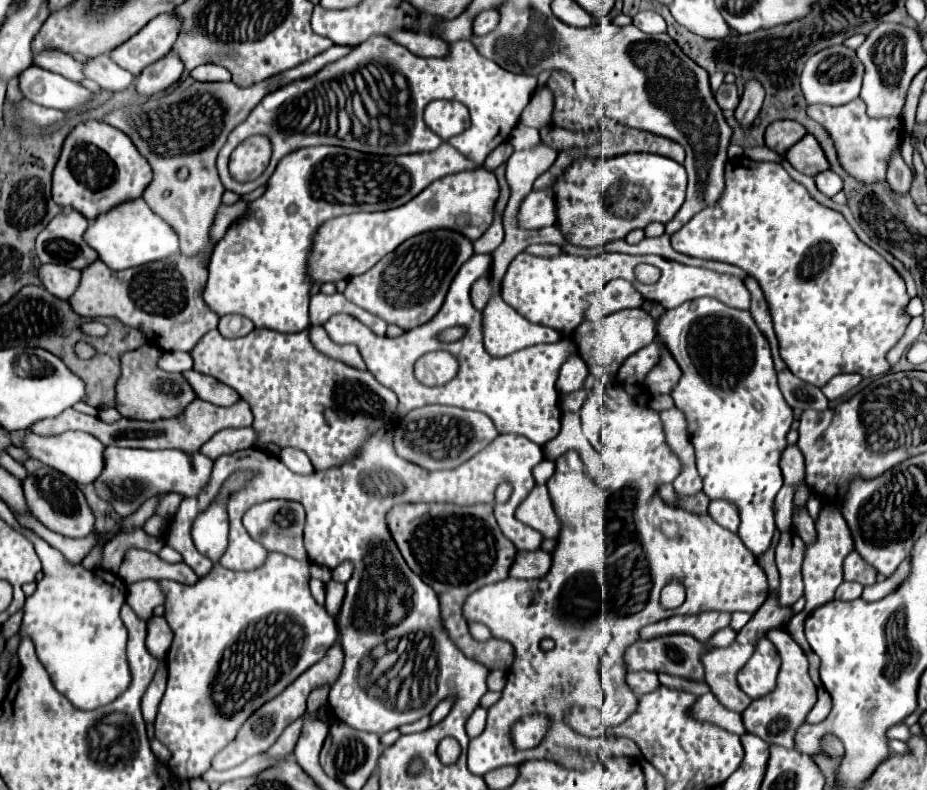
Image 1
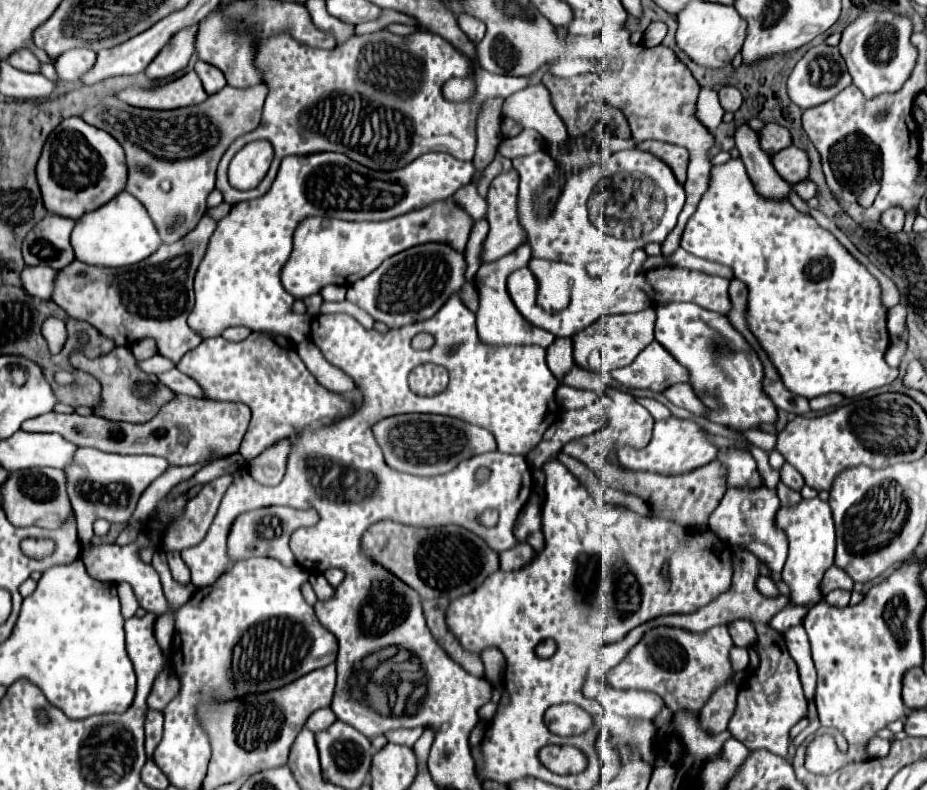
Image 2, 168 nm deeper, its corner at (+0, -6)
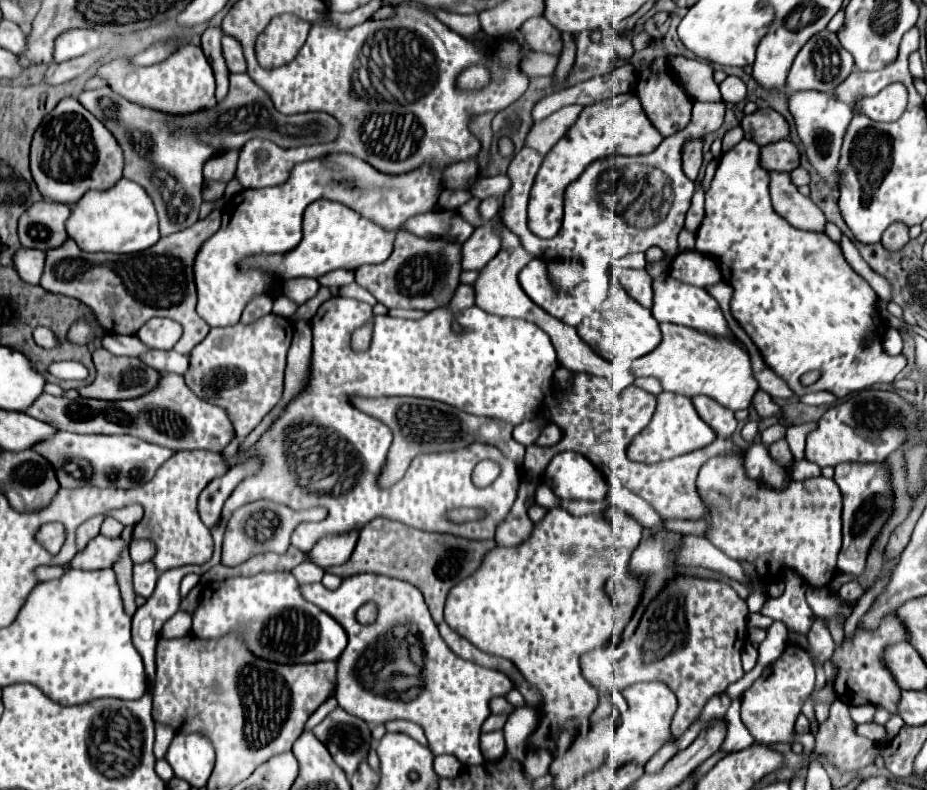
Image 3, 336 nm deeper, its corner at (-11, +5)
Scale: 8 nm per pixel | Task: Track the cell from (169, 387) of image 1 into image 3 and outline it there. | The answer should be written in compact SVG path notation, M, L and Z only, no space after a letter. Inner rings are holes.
M97 349L93 353L93 363L97 367L97 379L79 389L81 397L89 399L105 399L105 401L121 401L121 399L137 399L139 395L151 393L161 379L161 373L157 373L153 367L147 367L141 359L137 357L117 357L111 355L107 349Z

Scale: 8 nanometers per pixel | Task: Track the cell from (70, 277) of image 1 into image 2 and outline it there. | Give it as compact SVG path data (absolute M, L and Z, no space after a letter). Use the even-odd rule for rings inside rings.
M26 266L20 272L20 282L22 288L36 298L50 298L52 292L52 278L56 276L56 270L48 268L48 266Z

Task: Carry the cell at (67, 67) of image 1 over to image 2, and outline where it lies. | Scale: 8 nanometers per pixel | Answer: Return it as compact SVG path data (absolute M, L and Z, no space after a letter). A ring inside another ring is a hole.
M16 50L14 54L10 54L8 58L8 64L12 64L14 68L22 70L22 72L38 72L38 58L30 52L30 50Z

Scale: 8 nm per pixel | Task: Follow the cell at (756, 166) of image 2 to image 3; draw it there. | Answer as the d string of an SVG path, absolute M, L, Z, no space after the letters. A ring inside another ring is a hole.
M769 171L771 183L771 201L773 209L783 215L793 227L805 231L823 231L825 229L825 215L823 211L805 195L799 193L795 185L791 185L789 173L783 171Z

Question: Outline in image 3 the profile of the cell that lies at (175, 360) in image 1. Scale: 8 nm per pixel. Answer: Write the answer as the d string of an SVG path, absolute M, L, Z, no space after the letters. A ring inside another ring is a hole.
M115 333L103 337L103 347L109 349L113 355L127 355L127 357L139 357L149 351L149 347L143 345L137 335L115 335Z

